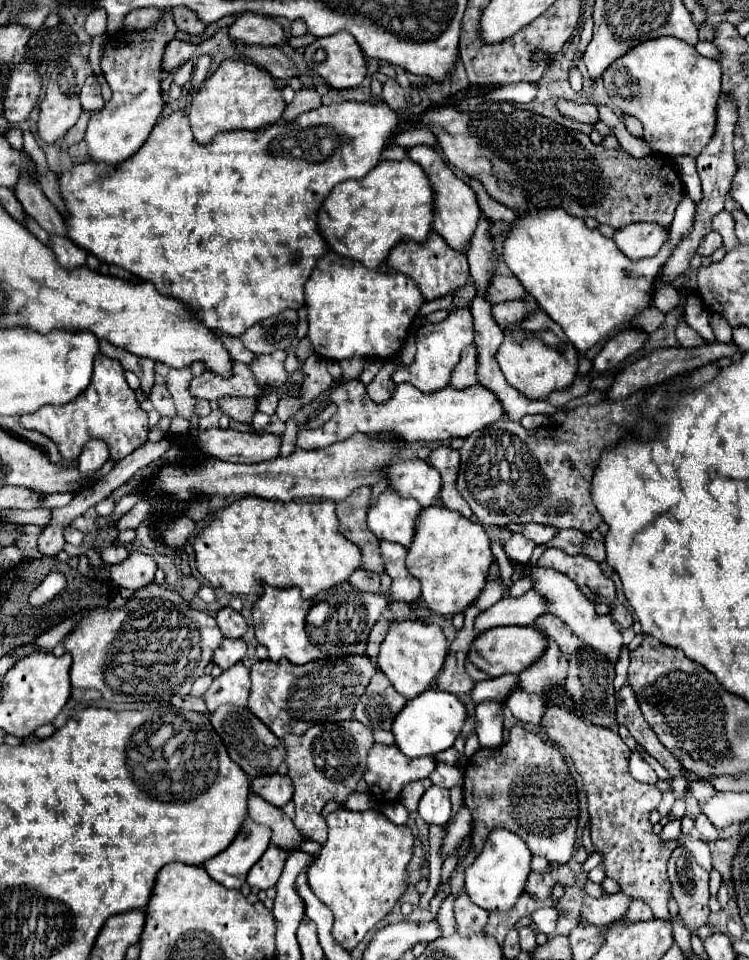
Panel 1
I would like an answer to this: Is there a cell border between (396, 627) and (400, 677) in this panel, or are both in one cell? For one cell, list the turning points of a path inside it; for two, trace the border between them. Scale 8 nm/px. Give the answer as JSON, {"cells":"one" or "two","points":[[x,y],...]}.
{"cells":"one","points":[[396,661]]}

